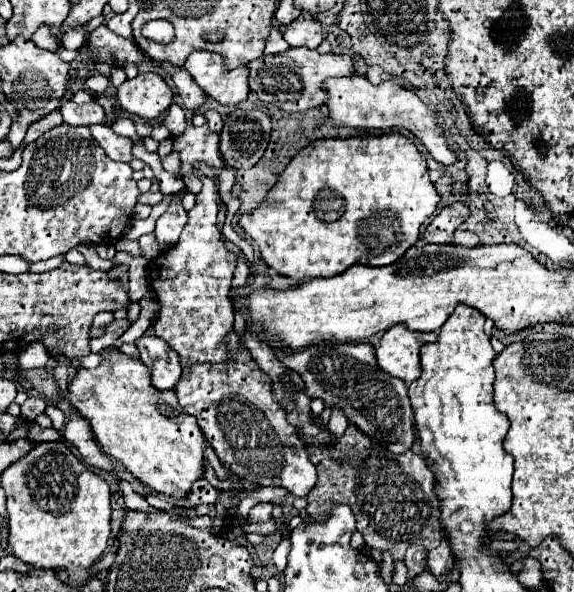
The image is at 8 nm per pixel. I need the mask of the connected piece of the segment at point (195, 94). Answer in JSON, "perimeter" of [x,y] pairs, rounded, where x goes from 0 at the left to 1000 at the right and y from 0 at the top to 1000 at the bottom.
{"perimeter":[[[277,108],[277,111],[298,125],[326,186],[343,186],[361,172],[361,159],[340,142],[340,135],[333,135],[333,125],[326,125],[319,115],[298,115],[294,108]]]}

